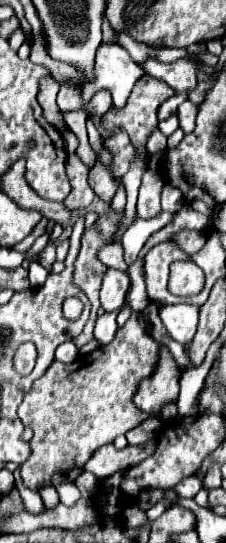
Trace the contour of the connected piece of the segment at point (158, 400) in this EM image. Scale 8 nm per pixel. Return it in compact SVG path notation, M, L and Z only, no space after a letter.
M159 344L159 358L155 370L139 382L133 394L135 406L153 418L159 418L163 406L177 402L179 380L181 380L181 368L177 366L169 348L165 344Z

